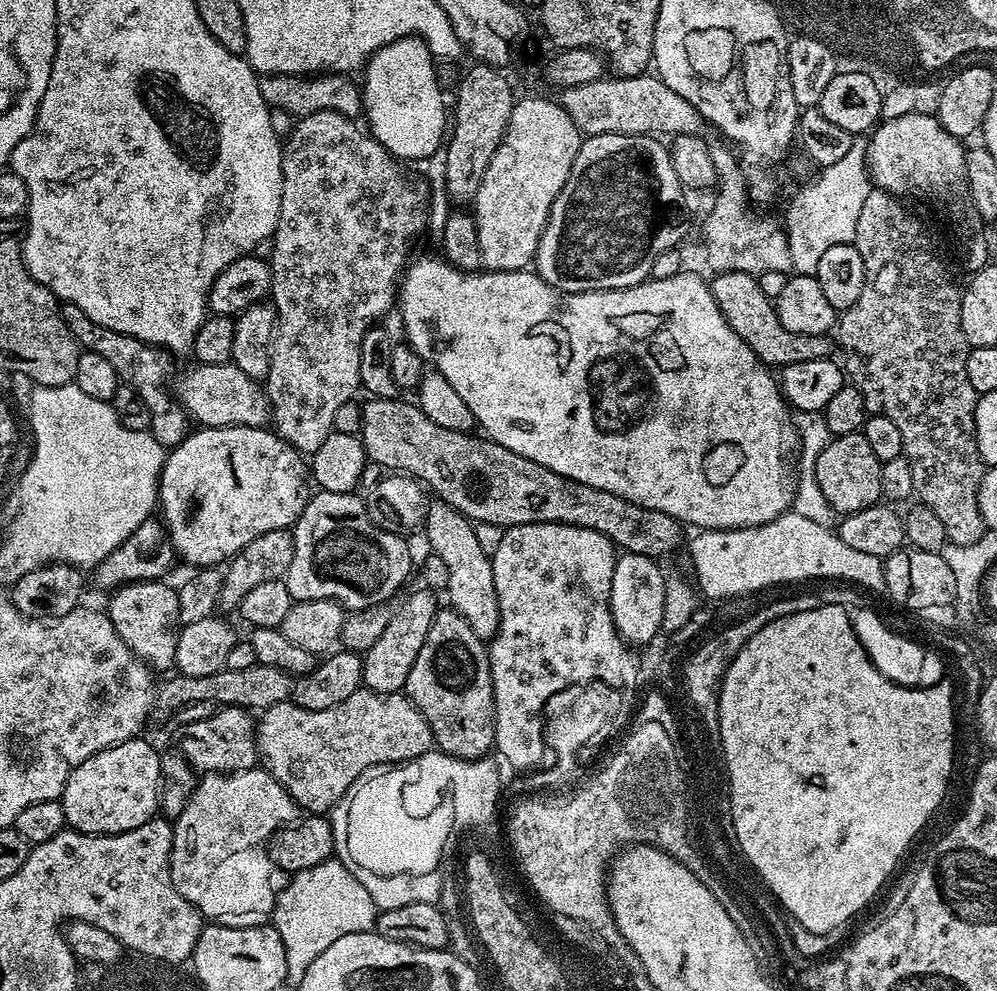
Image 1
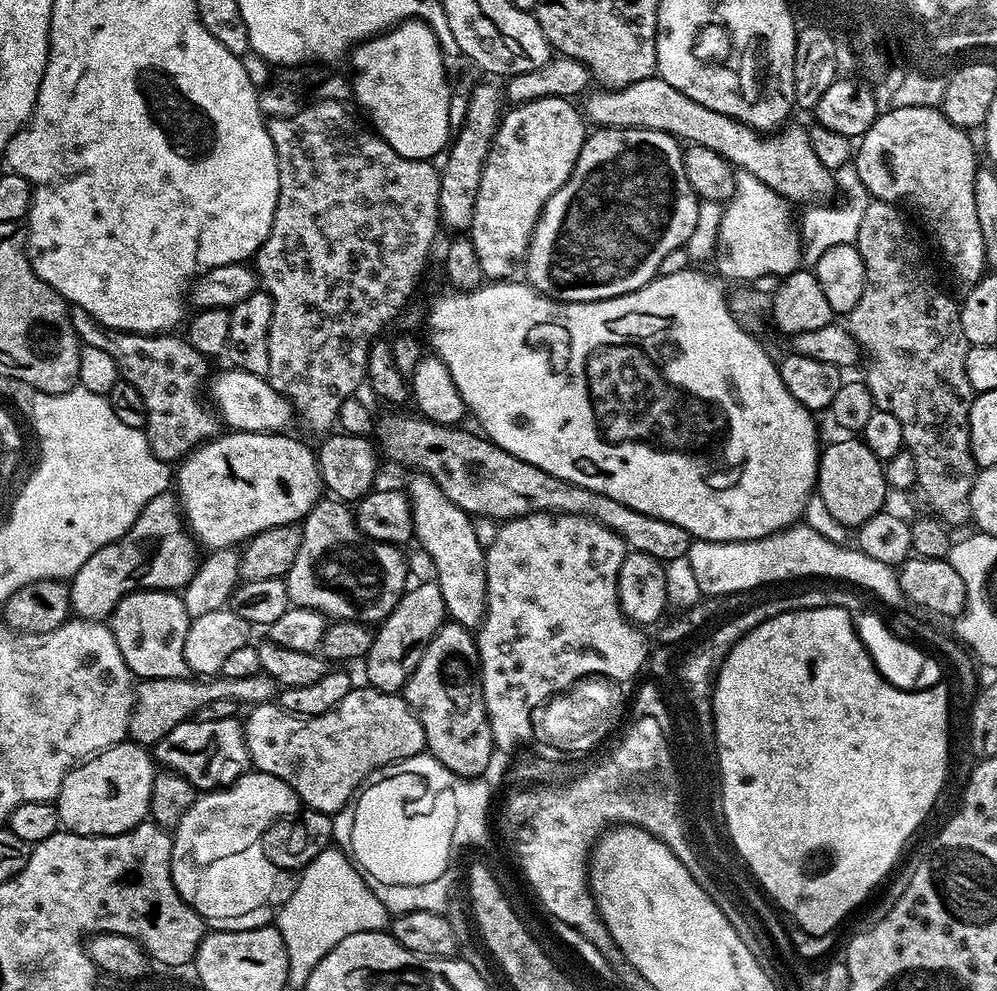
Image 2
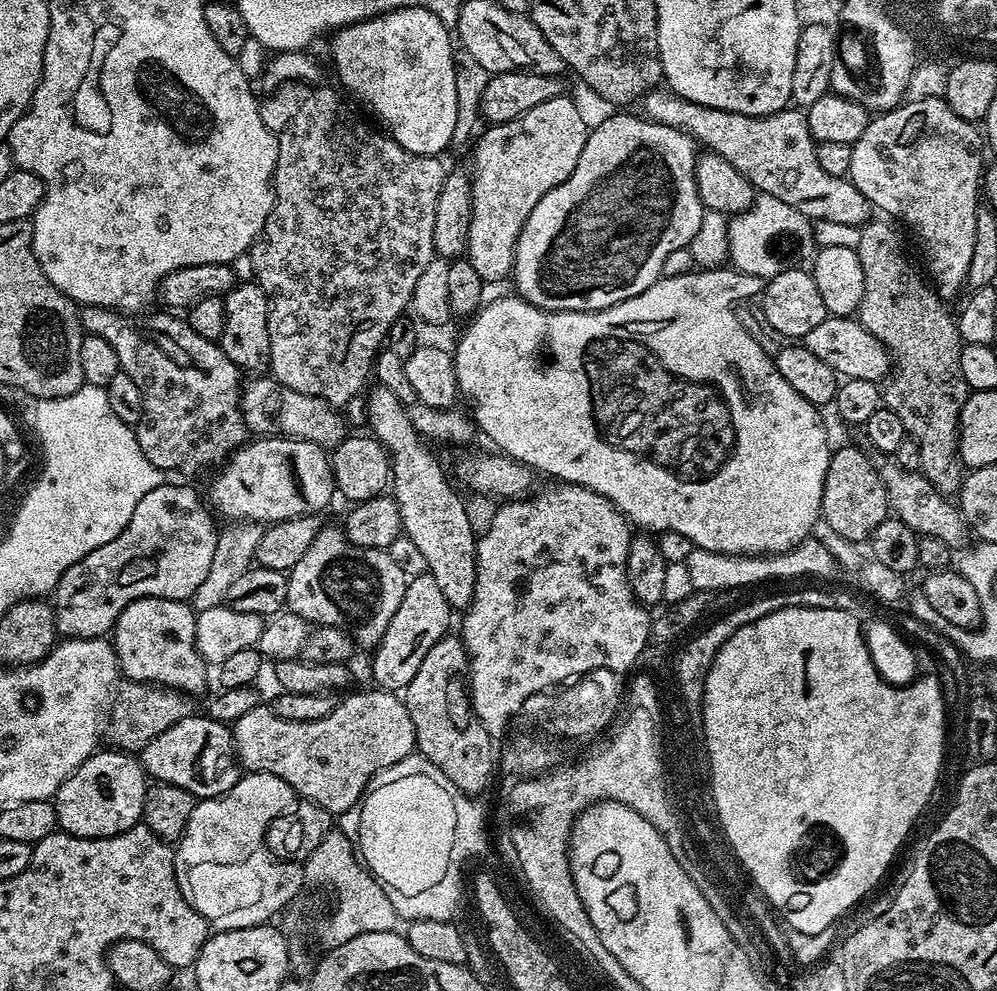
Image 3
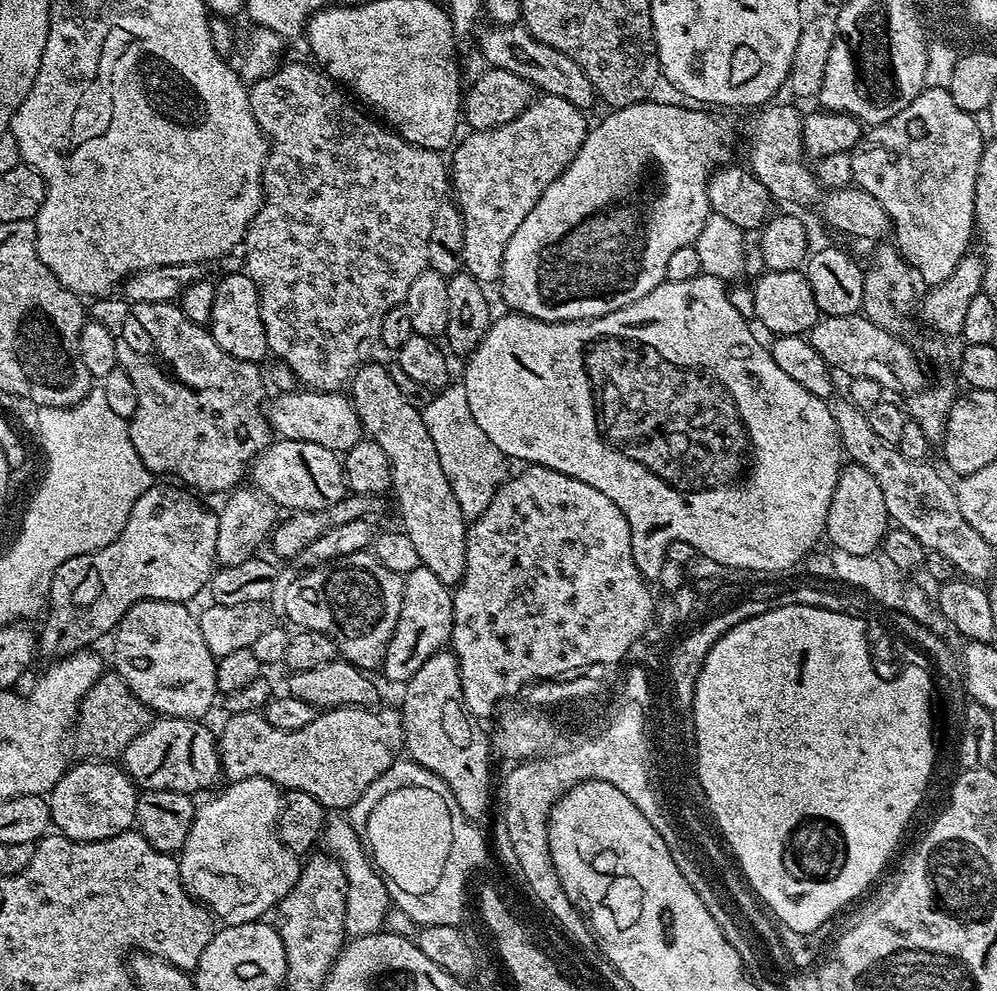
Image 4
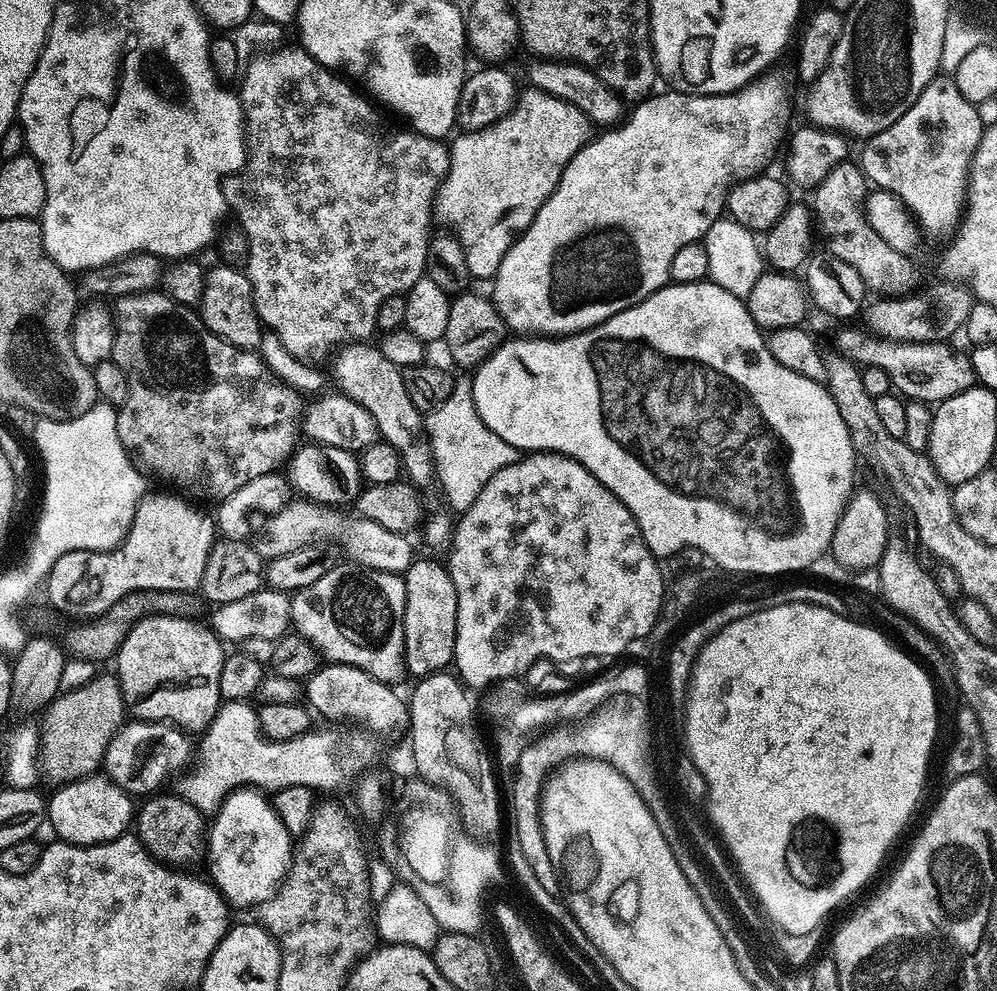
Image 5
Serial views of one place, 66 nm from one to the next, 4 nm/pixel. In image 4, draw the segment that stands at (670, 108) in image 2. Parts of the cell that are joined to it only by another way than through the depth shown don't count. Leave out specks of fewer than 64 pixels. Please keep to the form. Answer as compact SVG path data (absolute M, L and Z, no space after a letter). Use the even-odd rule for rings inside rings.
M775 104L769 105L768 107L770 108L762 111L751 120L746 138L749 150L748 158L750 160L749 169L770 190L773 199L779 203L782 201L814 208L815 212L830 227L856 238L876 240L885 231L887 233L890 228L889 216L874 196L857 186L827 189L820 183L818 177L815 175L815 171L810 166L807 167L804 162L804 160L806 161L806 153L804 150L803 115L788 104Z

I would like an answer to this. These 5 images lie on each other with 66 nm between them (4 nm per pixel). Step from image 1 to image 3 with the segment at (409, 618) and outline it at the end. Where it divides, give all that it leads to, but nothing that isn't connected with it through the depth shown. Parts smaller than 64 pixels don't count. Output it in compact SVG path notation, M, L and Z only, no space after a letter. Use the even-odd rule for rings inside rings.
M425 574L411 577L402 594L402 602L398 602L398 610L394 610L394 618L390 618L390 626L386 626L386 634L371 653L375 687L394 693L407 688L410 678L418 674L422 658L430 654L430 646L449 635L451 628L448 627L452 624L452 616L454 610L446 602L442 589L432 576Z

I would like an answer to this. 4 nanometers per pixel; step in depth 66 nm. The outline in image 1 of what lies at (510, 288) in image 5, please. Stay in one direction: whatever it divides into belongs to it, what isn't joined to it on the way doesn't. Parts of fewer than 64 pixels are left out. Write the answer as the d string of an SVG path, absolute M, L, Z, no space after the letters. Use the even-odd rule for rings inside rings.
M598 134L597 136L589 136L587 138L581 139L580 141L580 149L578 150L578 154L574 158L574 162L572 163L572 171L568 175L568 181L566 182L566 186L562 186L562 190L558 194L558 198L554 202L554 206L550 210L550 218L546 222L546 226L544 227L544 233L542 234L542 238L538 242L538 250L536 251L536 258L534 261L534 271L537 276L541 276L545 282L547 282L550 286L554 286L559 292L609 292L610 290L618 290L619 288L629 288L630 286L634 286L635 284L643 284L645 280L649 279L652 275L652 267L654 266L654 261L658 258L658 254L662 254L662 250L670 250L671 248L677 247L681 242L680 239L684 236L684 227L687 226L689 217L686 215L686 211L684 209L683 202L683 192L685 190L685 186L682 182L678 182L678 173L674 171L674 162L672 161L672 153L669 151L667 147L664 148L659 144L661 142L655 135L639 135L639 136L631 136L630 134Z

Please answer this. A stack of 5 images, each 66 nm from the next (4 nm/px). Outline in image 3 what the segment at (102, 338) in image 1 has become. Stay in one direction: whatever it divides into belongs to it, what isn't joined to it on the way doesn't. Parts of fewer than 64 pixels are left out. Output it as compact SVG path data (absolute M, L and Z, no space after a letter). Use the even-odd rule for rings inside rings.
M90 304L79 309L80 326L87 335L106 338L106 342L114 346L120 371L134 378L138 390L142 390L144 413L134 428L138 446L142 446L142 454L146 454L155 468L165 474L181 472L184 476L196 476L207 468L215 469L223 464L249 439L250 431L240 406L242 369L230 362L230 358L226 358L217 341L207 340L202 338L202 334L196 333L183 315L173 314L168 310L161 311L125 314L119 310Z

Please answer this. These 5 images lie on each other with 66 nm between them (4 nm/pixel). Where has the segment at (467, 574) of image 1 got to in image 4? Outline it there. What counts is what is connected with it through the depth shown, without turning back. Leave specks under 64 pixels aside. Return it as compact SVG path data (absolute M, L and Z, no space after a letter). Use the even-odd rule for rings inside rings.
M364 364L355 369L350 377L350 399L360 416L363 431L376 441L392 463L392 488L396 492L396 500L400 503L400 516L404 519L402 531L414 542L414 550L418 550L418 558L423 567L434 570L438 578L449 586L459 584L464 577L464 563L466 562L466 519L465 509L458 502L446 474L442 470L442 462L438 462L438 450L434 450L434 438L426 430L426 422L421 409L409 400L394 384L389 369L380 364Z

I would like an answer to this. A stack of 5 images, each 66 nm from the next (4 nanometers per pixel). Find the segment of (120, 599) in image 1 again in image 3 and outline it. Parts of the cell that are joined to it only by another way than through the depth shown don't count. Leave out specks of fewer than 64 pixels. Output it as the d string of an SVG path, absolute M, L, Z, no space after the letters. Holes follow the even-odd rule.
M143 597L130 602L114 627L114 647L119 671L129 681L144 686L175 688L177 692L197 694L208 680L209 665L196 648L196 617L191 603L162 597Z

